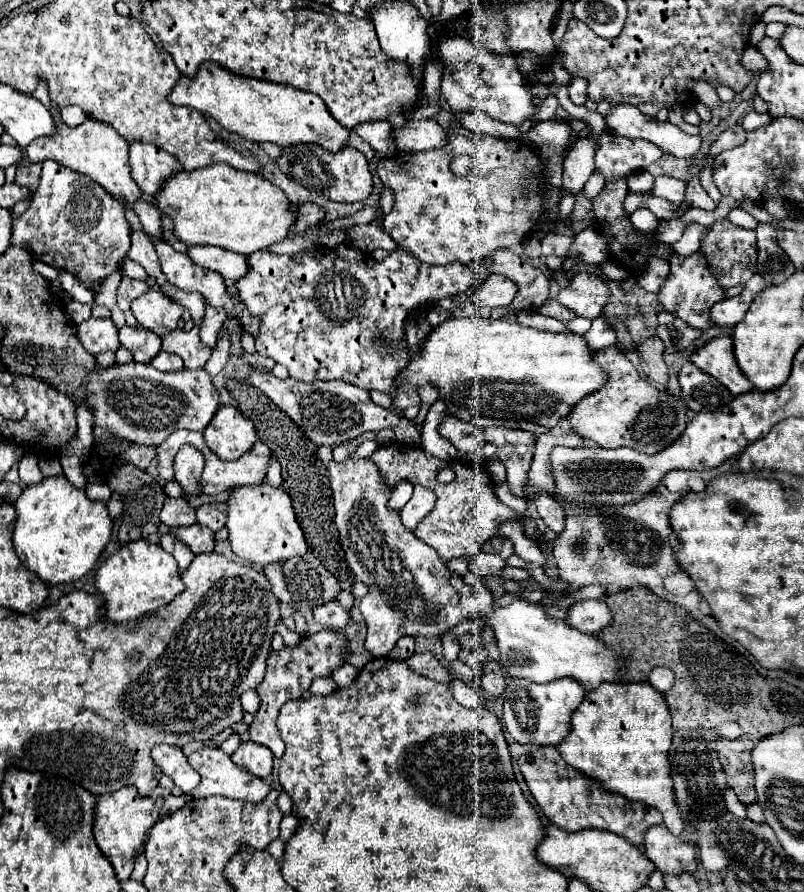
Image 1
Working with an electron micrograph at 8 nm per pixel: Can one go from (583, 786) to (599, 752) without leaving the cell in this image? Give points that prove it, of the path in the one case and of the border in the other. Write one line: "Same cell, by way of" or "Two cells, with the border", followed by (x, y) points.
Two cells, with the border (556, 747), (561, 752), (564, 760), (572, 765), (572, 768), (597, 780), (604, 790), (612, 794), (624, 796), (624, 798), (630, 801), (638, 799)

